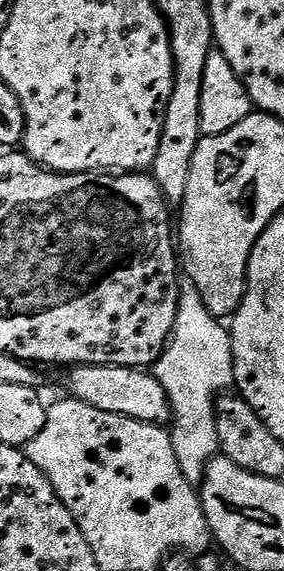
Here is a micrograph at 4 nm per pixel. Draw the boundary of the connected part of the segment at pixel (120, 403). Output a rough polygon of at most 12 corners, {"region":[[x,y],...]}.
{"region":[[76,365],[69,396],[149,425],[171,420],[153,372]]}

